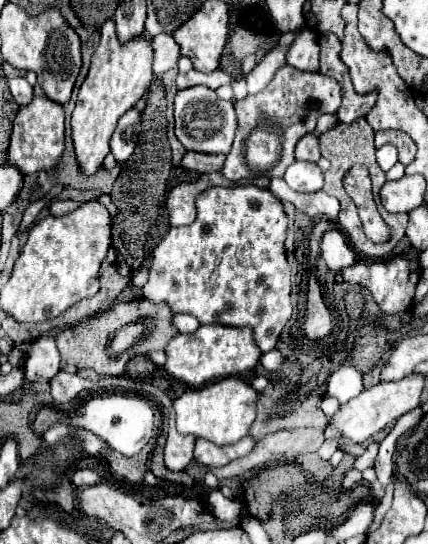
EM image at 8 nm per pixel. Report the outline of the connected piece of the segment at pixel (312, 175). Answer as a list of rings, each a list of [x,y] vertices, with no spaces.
[[[295,161],[285,173],[285,181],[291,189],[301,193],[319,191],[323,187],[323,171],[317,167],[317,163]]]

